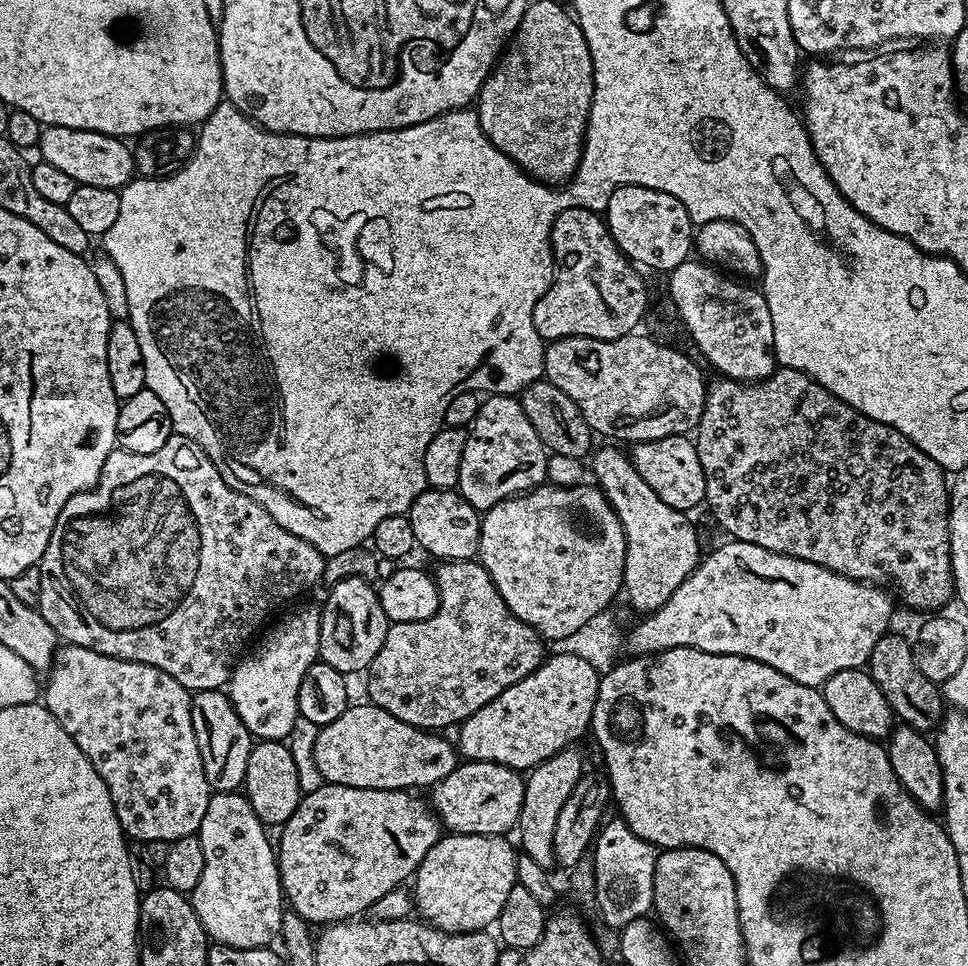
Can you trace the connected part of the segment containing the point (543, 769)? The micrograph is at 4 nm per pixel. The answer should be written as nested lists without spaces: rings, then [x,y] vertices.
[[[579,747],[563,748],[558,750],[546,762],[527,773],[524,782],[524,797],[520,811],[520,844],[523,855],[534,858],[542,867],[551,869],[554,864],[552,851],[554,850],[554,826],[558,822],[558,814],[562,814],[562,806],[566,806],[566,798],[570,798],[570,790],[580,781],[586,771],[584,756]]]

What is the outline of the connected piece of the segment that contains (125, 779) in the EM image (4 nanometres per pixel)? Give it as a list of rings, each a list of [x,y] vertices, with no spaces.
[[[77,644],[65,649],[59,653],[58,663],[47,673],[48,684],[46,680],[42,703],[54,714],[62,730],[74,738],[78,750],[90,758],[102,782],[106,782],[125,837],[138,842],[154,839],[171,842],[197,835],[202,826],[202,814],[206,814],[210,789],[206,770],[202,770],[202,754],[198,754],[198,738],[194,738],[193,693],[154,666],[98,654]]]

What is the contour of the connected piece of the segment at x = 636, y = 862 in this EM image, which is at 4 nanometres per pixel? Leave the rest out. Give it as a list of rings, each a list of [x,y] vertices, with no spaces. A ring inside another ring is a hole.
[[[622,818],[615,819],[603,823],[593,843],[592,857],[597,913],[607,924],[621,929],[645,917],[653,909],[654,866],[660,852],[655,844],[638,838]]]

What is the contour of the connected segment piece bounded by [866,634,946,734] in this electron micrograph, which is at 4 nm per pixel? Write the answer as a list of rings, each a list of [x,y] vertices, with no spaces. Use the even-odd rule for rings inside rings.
[[[885,634],[878,638],[868,659],[866,671],[874,678],[878,690],[882,690],[886,702],[892,707],[893,717],[900,724],[909,724],[925,734],[931,733],[940,727],[940,722],[946,715],[946,701],[938,684],[918,670],[911,643],[892,635]]]

